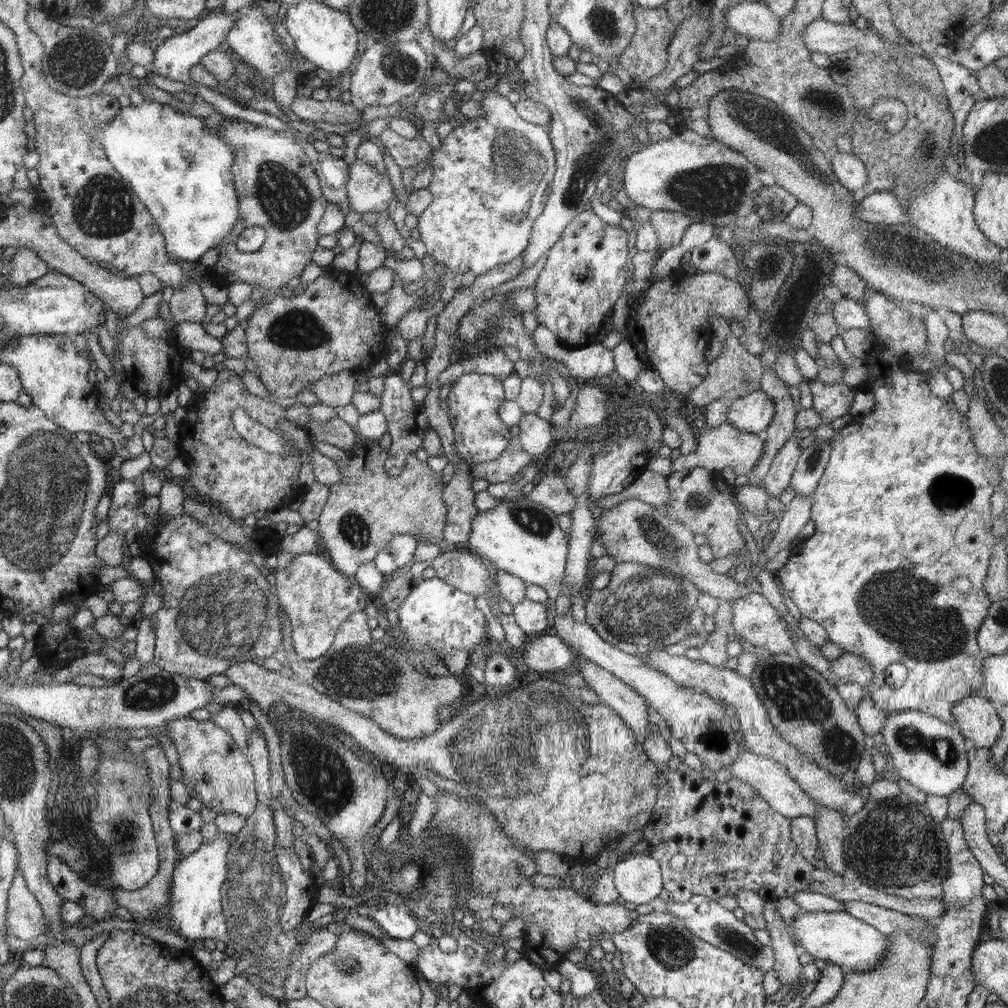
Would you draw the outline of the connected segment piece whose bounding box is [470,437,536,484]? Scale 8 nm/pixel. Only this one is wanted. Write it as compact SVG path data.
M516 437L512 439L511 446L507 447L498 459L471 465L470 472L473 479L481 478L492 484L506 482L535 459L531 454L522 450L521 442Z

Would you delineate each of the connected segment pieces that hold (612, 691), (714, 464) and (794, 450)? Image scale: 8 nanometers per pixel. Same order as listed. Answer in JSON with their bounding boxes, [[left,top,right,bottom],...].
[[577,658,652,744],[671,423,765,476],[763,437,801,498]]

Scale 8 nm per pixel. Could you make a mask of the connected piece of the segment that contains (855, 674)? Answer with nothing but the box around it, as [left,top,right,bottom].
[827,652,873,688]

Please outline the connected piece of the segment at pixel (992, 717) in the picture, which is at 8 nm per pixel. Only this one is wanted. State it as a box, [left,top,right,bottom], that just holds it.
[951,696,1002,749]

